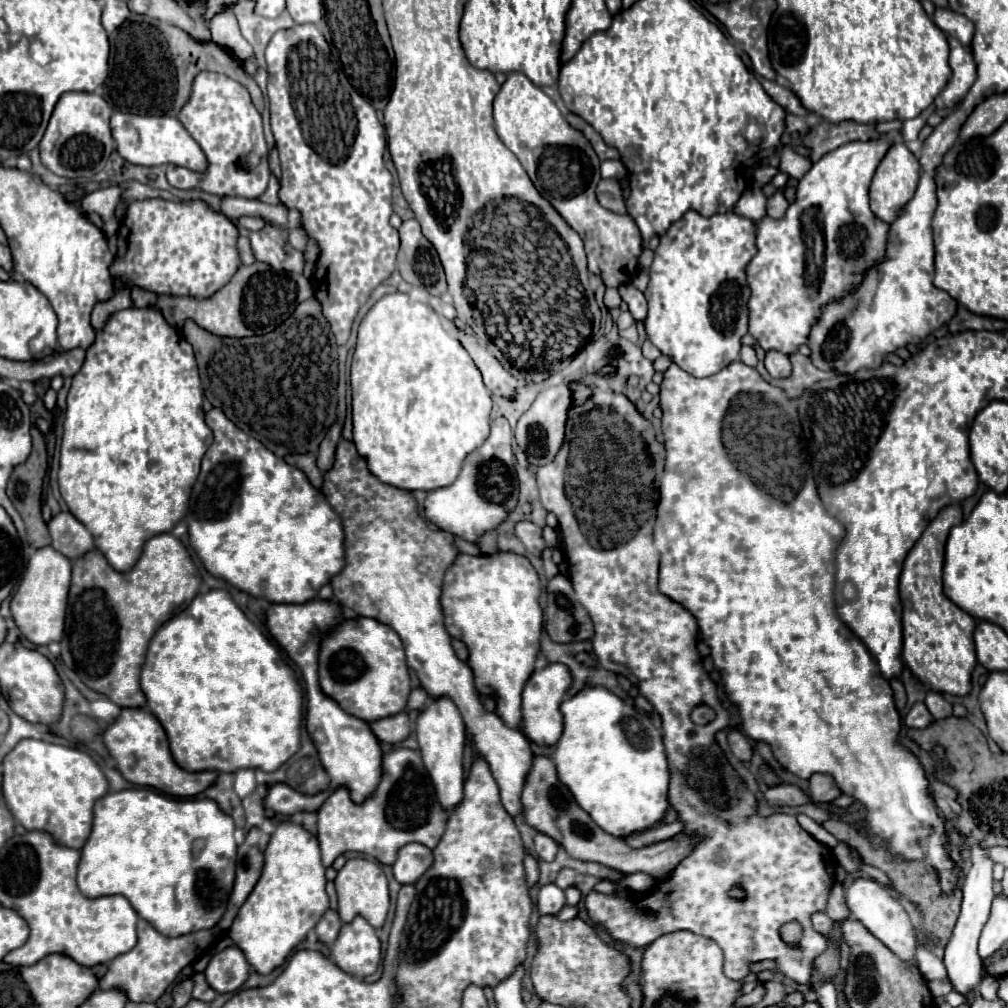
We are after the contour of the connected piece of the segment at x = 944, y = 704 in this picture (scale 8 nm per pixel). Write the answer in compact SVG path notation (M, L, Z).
M928 691L924 703L926 703L926 707L928 707L928 711L932 713L934 719L942 719L942 717L950 717L952 715L952 705L940 693Z

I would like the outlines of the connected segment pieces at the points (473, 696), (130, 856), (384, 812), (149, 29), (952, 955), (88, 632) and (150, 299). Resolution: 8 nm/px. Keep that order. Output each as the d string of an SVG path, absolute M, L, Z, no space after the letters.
M340 439L336 453L334 453L334 463L324 473L324 483L322 483L320 491L324 493L324 497L328 499L332 509L340 515L342 525L344 525L344 539L346 539L344 541L346 565L330 583L334 587L334 599L344 607L354 609L360 617L376 619L376 621L380 621L396 631L396 635L400 637L400 641L404 645L408 667L416 671L422 687L428 691L430 697L446 695L458 705L458 709L464 717L464 723L472 735L472 741L476 745L476 751L488 761L490 771L500 787L502 805L506 807L506 811L512 817L520 815L522 813L520 797L522 797L522 789L524 789L524 783L526 783L526 777L532 769L532 759L534 759L530 743L522 735L520 729L510 729L500 721L498 715L484 711L484 707L478 699L478 693L474 689L474 673L464 661L460 661L456 657L456 653L450 645L450 635L444 627L444 615L442 615L442 605L440 605L442 579L444 579L446 569L454 563L454 559L460 553L454 545L454 535L430 529L426 525L426 521L418 515L414 495L410 491L380 483L366 469L366 461L356 453L354 443L348 439Z
M124 789L108 793L94 805L94 827L82 847L78 865L78 889L94 899L124 895L134 911L166 937L180 937L200 929L212 929L224 917L236 873L234 821L210 799L178 799L154 789Z
M394 749L384 755L382 781L376 793L362 805L352 803L344 787L336 789L326 803L318 809L318 841L322 851L322 865L330 867L332 861L346 853L366 853L382 865L392 865L398 851L408 843L422 843L434 849L446 829L448 811L440 805L430 775L422 765L422 757L412 749Z
M130 15L120 29L112 35L112 51L110 51L110 77L106 81L108 95L116 109L138 115L170 115L178 117L180 109L190 99L190 87L198 73L216 71L226 73L228 77L242 83L250 95L256 109L264 111L264 99L256 85L256 81L246 75L240 61L236 57L226 57L218 45L202 45L194 41L184 31L174 31L174 27L146 17L146 15Z
M972 847L972 869L966 877L966 881L962 883L962 909L958 915L958 921L954 925L952 937L946 943L946 951L944 951L944 965L948 971L948 977L952 979L954 987L958 993L968 995L968 991L980 983L982 977L982 959L976 953L976 945L978 945L978 937L982 933L982 927L988 921L990 915L990 905L994 899L994 891L992 891L992 861L988 859L988 851L982 847Z
M162 533L152 537L144 545L144 553L140 561L128 573L114 571L104 559L104 555L98 551L90 551L86 557L74 561L70 599L68 599L68 631L72 635L66 637L74 657L76 673L90 689L106 695L118 707L146 705L146 697L140 689L140 669L146 657L146 649L156 629L164 625L168 619L172 619L176 613L180 613L184 607L188 607L190 599L198 595L200 579L196 579L194 575L196 575L196 567L192 563L192 557L188 555L180 539L176 539L172 533Z
M134 287L132 295L134 295L134 301L136 301L136 307L156 307L156 295L154 293L148 293L144 289Z

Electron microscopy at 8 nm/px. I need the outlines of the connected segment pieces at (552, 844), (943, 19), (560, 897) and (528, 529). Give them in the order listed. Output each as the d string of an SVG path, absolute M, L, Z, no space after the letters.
M536 833L534 835L534 851L536 851L536 857L542 859L542 861L552 861L556 857L556 851L558 851L558 843L544 835L544 833Z
M936 9L934 23L944 33L948 33L950 37L956 37L964 47L968 47L972 37L974 37L974 25L972 25L972 21L968 21L966 17L962 17L960 13L954 13L950 9Z
M554 883L544 885L538 893L538 911L540 915L556 915L566 905L564 891Z
M520 521L516 525L516 537L526 545L526 549L532 555L540 555L542 549L546 547L544 539L542 539L542 527L530 523L530 521Z

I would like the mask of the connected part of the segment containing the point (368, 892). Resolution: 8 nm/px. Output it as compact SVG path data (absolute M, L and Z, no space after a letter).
M362 857L348 859L346 865L338 871L334 885L336 885L336 893L338 893L338 915L344 923L352 921L356 915L362 915L376 929L384 925L386 913L390 907L390 897L388 897L386 875L378 867L378 863L362 859Z

